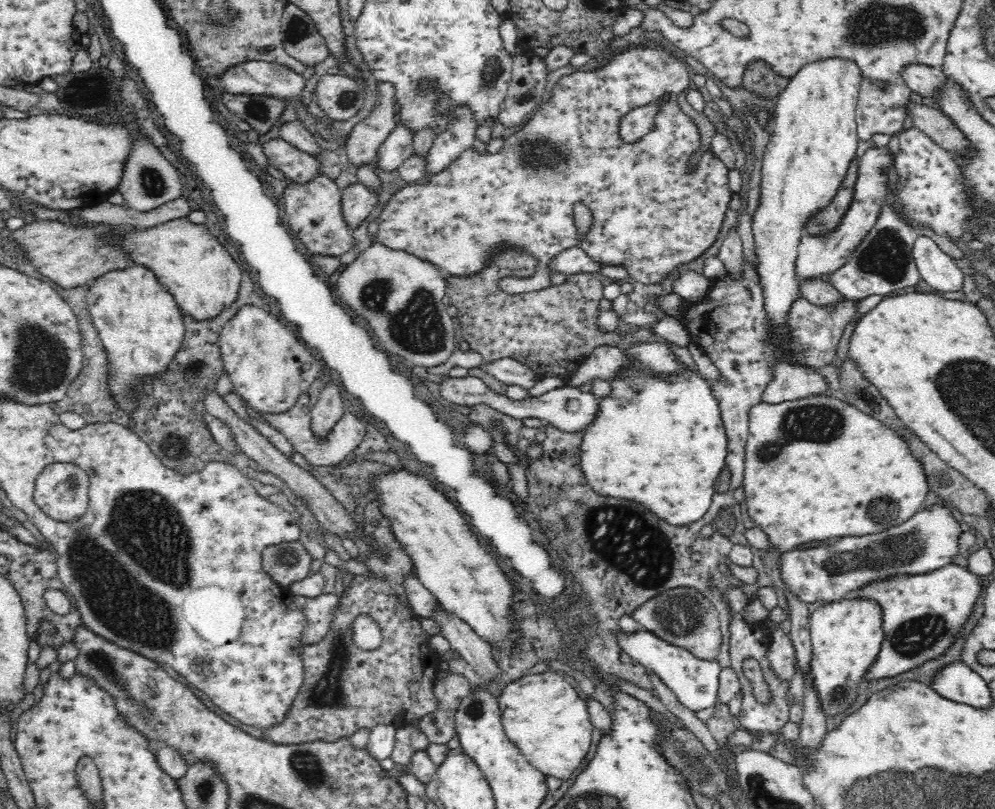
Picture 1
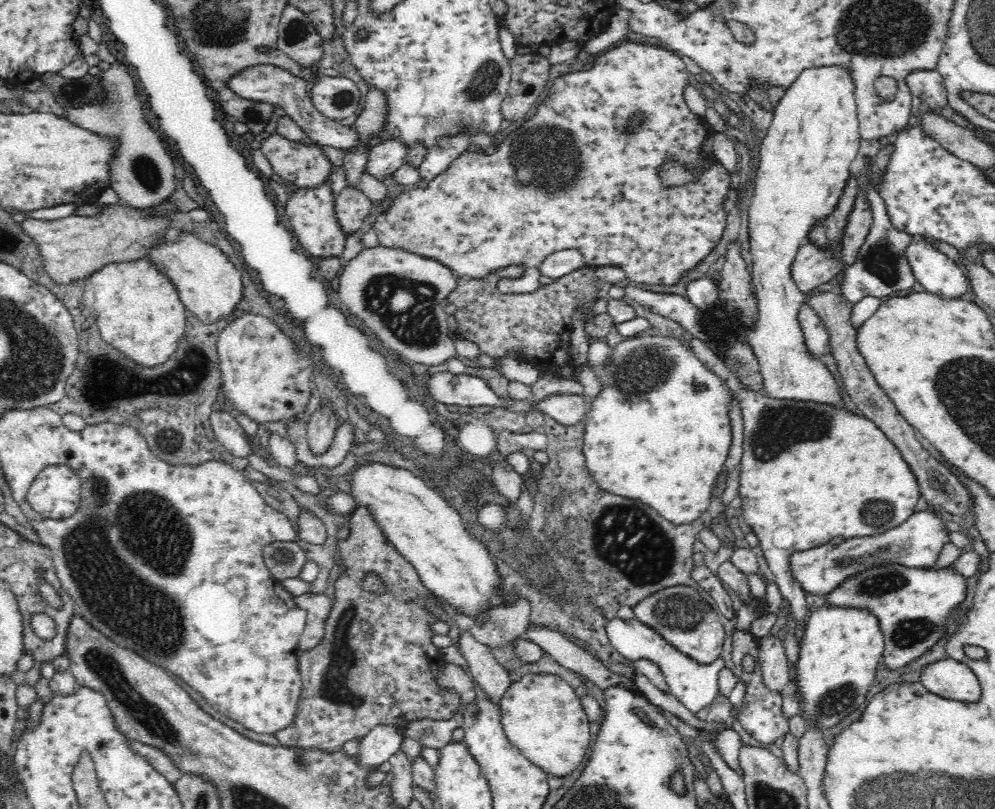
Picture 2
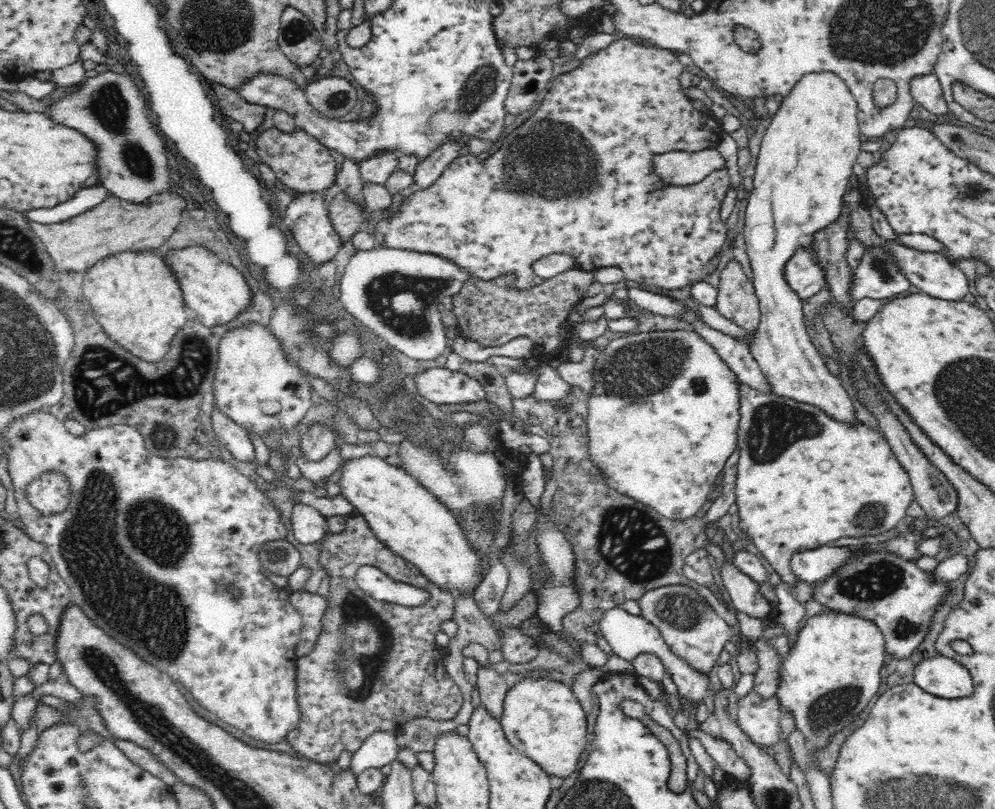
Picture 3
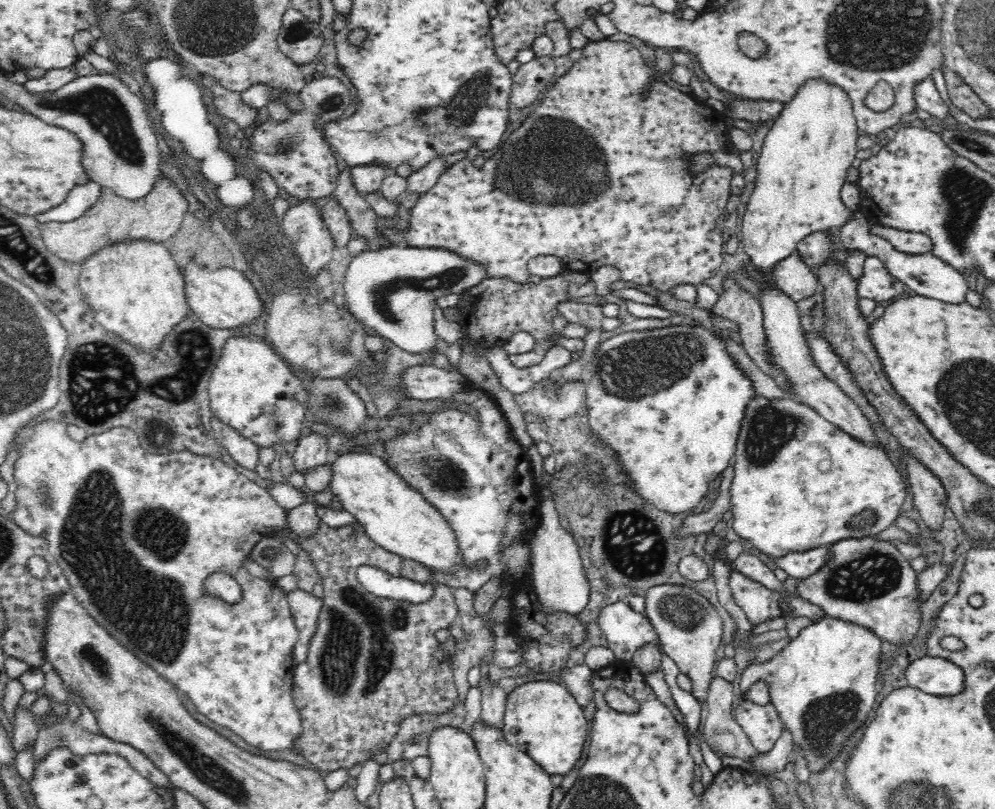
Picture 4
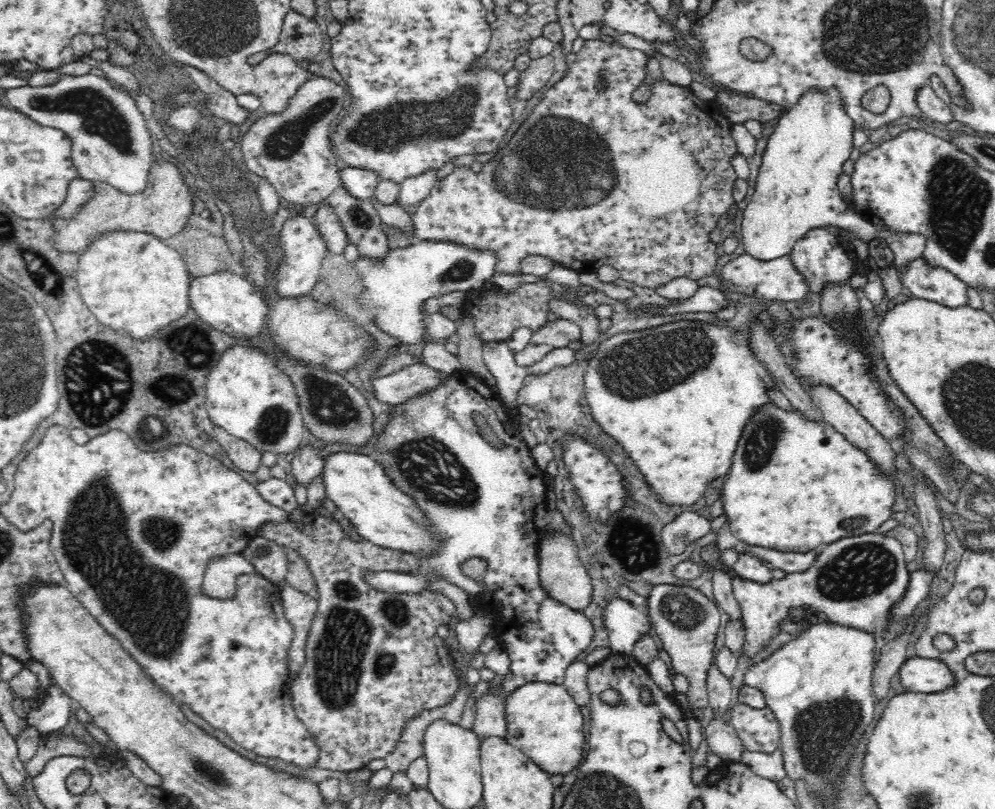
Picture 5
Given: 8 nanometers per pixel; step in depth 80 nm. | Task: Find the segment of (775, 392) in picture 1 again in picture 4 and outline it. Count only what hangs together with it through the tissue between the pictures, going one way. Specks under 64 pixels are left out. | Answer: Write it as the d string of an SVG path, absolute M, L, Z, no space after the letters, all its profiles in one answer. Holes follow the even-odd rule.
M822 77L807 78L795 90L793 97L783 103L782 110L764 138L756 166L756 184L741 226L744 250L762 277L770 277L778 262L796 252L797 245L810 234L840 228L850 220L852 211L842 203L840 192L858 152L858 133L854 101L838 83ZM765 282L759 284L760 302L763 316L763 334L765 334L765 343L763 350L767 354L767 362L777 370L786 383L785 394L792 396L796 401L802 404L814 407L821 416L829 422L838 425L868 443L876 444L876 434L872 429L860 406L854 399L834 379L830 379L820 366L816 365L816 359L812 355L812 349L808 345L805 330L802 329L800 314L798 314L798 300L794 300L786 291L782 291L777 284Z

